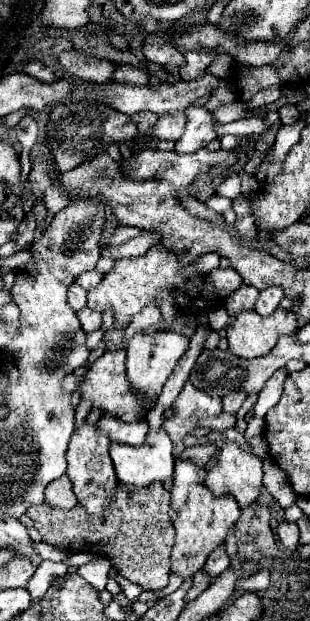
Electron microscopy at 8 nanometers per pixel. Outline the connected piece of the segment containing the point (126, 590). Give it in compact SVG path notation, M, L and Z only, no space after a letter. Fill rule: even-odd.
M117 575L114 579L119 583L121 590L130 603L135 602L138 595L143 592L142 587L124 579L121 575Z

